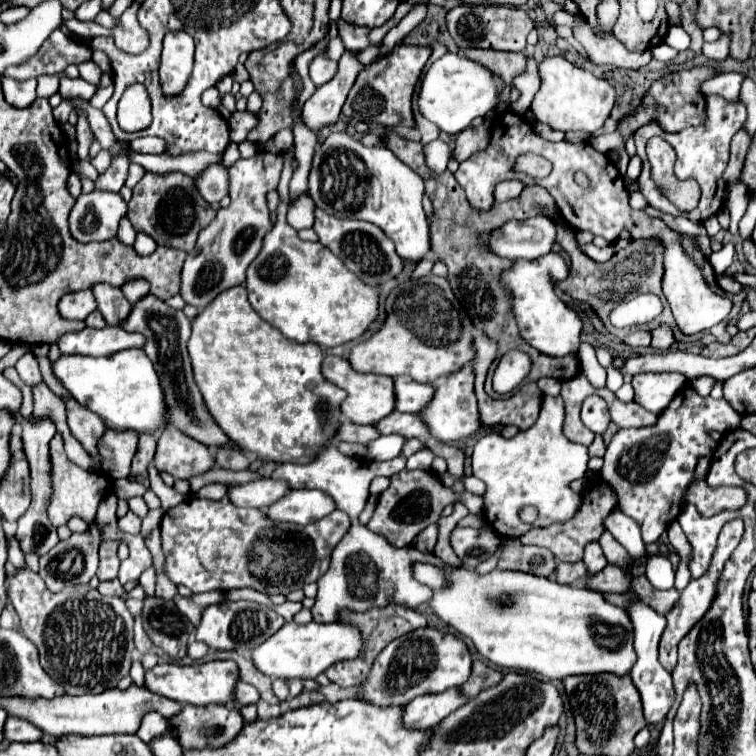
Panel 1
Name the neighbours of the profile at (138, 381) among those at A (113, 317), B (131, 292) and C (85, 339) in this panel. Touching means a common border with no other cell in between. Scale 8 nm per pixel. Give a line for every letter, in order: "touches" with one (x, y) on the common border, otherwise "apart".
A: apart
B: apart
C: touches (101, 355)

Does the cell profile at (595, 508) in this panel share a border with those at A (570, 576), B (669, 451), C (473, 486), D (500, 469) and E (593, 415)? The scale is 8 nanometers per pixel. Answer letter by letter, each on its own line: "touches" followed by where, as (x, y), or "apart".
A: touches (569, 562)
B: touches (611, 486)
C: apart
D: touches (555, 521)
E: apart

